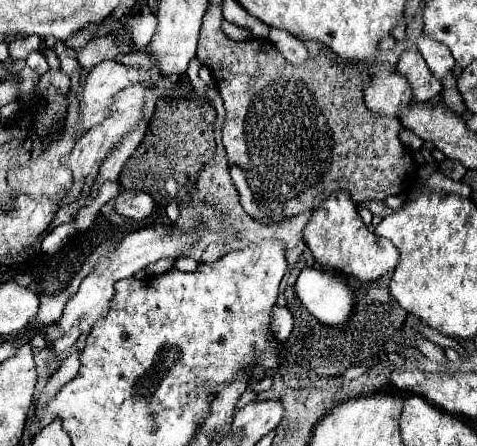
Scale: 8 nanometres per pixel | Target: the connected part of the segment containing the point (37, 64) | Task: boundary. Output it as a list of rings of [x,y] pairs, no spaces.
[[[40,50],[32,52],[32,54],[26,58],[26,64],[28,64],[32,70],[36,70],[38,74],[46,74],[46,72],[48,72],[48,62],[46,62],[46,56],[44,56]]]

